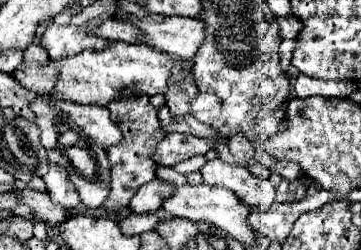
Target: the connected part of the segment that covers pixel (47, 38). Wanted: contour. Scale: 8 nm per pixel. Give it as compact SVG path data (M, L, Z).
M90 22L86 26L56 26L56 24L48 24L46 32L42 34L42 46L46 48L48 56L52 60L56 58L66 58L66 56L74 56L80 50L92 48L92 50L102 50L108 46L110 40L102 40L102 38L94 38L88 34L90 28L96 28L100 22Z

